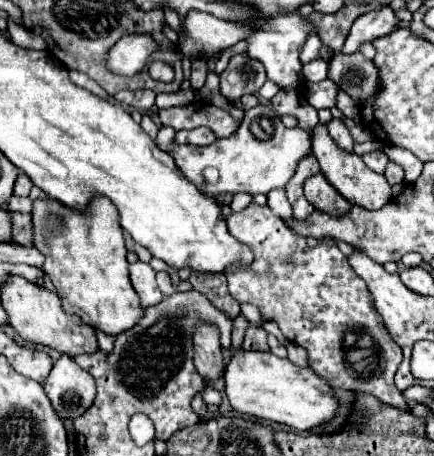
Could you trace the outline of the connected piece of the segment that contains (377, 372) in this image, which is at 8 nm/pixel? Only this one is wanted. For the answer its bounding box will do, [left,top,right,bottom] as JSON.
[228,205,408,409]

